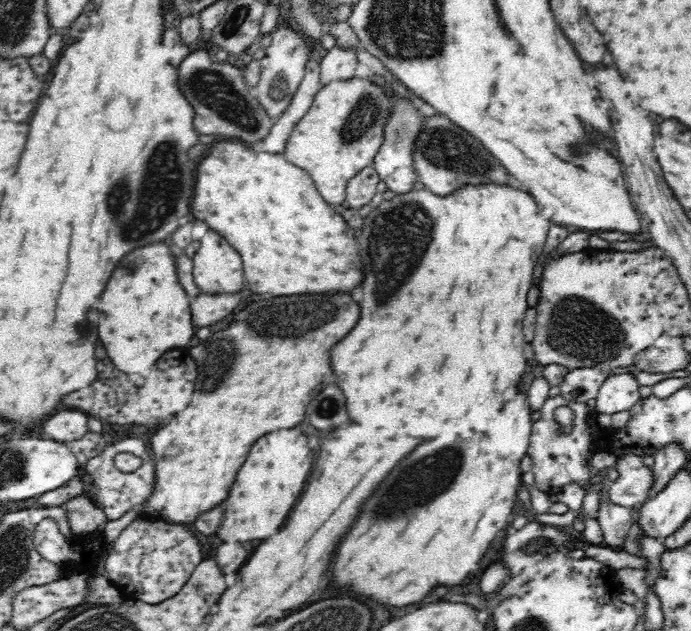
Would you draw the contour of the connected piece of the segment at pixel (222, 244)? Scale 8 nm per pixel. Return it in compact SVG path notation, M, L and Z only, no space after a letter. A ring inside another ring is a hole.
M208 229L207 233L199 241L200 248L191 256L193 262L193 279L196 286L204 294L230 294L240 292L246 288L244 284L245 276L243 271L243 262L240 254L232 248L226 239L222 239L215 230Z

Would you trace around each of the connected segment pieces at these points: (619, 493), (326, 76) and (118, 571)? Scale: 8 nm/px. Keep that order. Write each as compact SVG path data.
M628 454L616 460L618 478L607 490L607 498L618 506L630 509L642 506L646 502L652 488L653 469L642 463L642 457Z
M332 47L319 63L320 88L332 80L348 80L359 72L359 61L353 48Z
M140 516L116 537L104 568L107 578L126 600L160 604L178 594L188 582L184 578L190 576L194 566L200 562L200 552L200 540L196 540L193 526Z

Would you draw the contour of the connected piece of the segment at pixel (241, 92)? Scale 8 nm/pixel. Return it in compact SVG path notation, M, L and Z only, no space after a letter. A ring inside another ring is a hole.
M199 46L180 61L177 69L179 88L182 96L196 110L194 126L200 134L222 134L224 139L249 145L268 136L276 120L268 117L268 113L260 107L256 88L246 85L244 72L232 61L218 61L213 57L213 52Z

